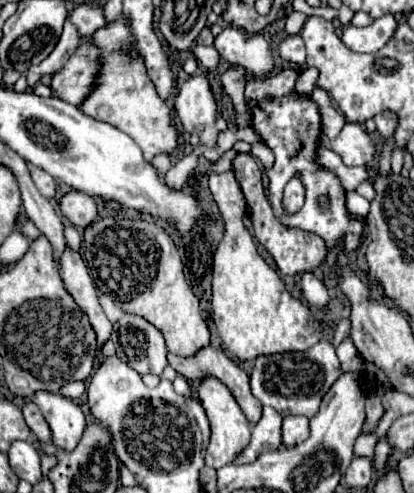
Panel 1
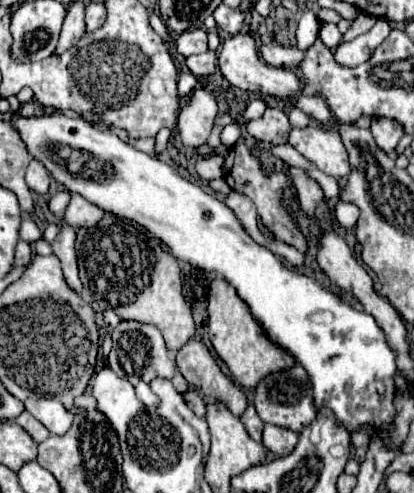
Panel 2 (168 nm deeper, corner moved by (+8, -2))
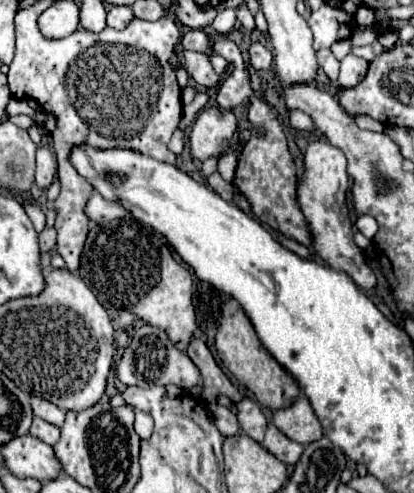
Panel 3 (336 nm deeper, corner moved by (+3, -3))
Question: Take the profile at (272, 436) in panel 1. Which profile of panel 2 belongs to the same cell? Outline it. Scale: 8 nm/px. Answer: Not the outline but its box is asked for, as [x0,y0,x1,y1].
[240,404,264,442]

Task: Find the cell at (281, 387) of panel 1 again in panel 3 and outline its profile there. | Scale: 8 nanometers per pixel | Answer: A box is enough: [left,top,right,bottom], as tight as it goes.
[271,395,323,445]

